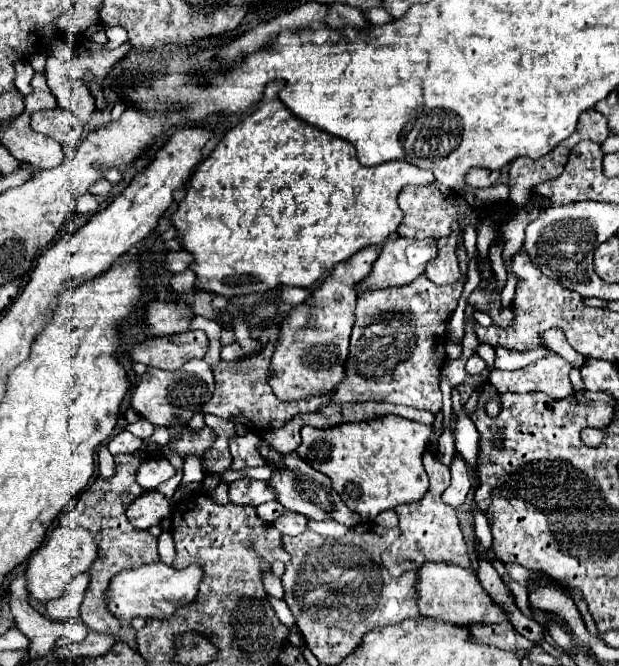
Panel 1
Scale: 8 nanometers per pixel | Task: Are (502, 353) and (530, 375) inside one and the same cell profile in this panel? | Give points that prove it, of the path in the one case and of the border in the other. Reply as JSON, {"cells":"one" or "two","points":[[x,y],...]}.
{"cells":"two","points":[[495,368],[508,371],[518,370],[541,358],[548,357],[549,353]]}

